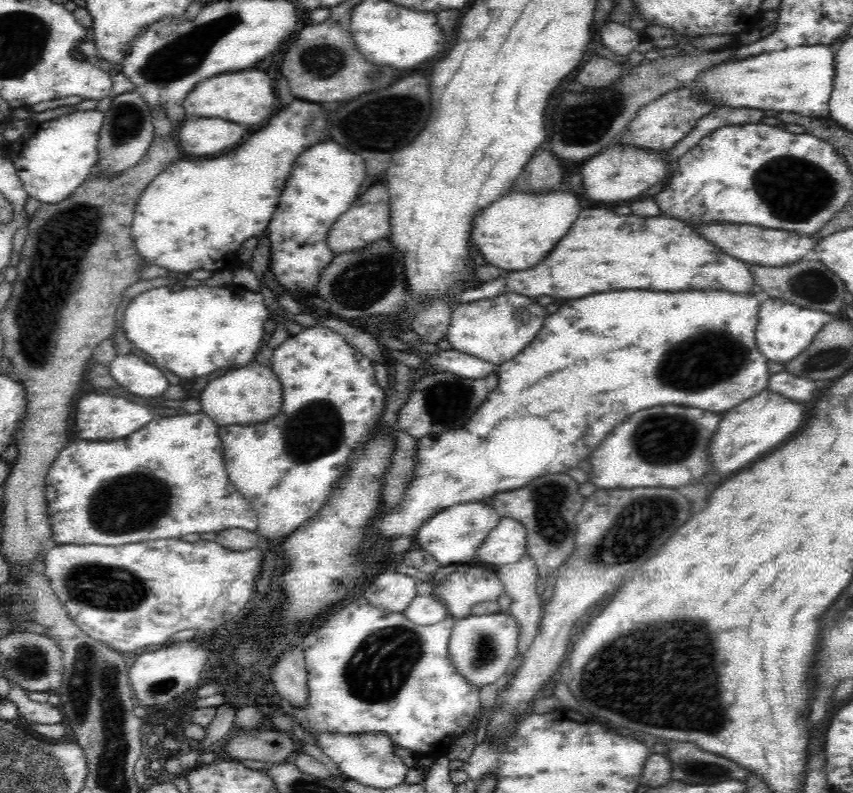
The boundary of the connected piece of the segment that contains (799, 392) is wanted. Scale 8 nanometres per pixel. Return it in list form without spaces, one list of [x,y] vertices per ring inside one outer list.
[[[780,372],[780,374],[774,374],[768,382],[768,388],[772,392],[778,392],[784,397],[788,397],[790,400],[796,400],[796,402],[806,402],[806,400],[812,400],[816,394],[818,394],[818,384],[810,378],[796,378],[788,372]]]

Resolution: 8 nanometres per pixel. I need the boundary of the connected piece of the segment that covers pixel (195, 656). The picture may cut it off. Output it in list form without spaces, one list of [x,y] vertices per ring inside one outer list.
[[[194,639],[168,642],[158,650],[150,650],[142,654],[134,664],[128,666],[129,684],[134,686],[134,698],[137,704],[154,706],[173,700],[199,683],[200,674],[204,672],[204,665],[208,662],[208,648]]]

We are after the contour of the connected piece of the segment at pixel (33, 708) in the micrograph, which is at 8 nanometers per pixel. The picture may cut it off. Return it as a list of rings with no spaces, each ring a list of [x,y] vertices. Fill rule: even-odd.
[[[11,684],[8,695],[2,700],[14,702],[17,706],[18,716],[27,723],[36,724],[60,724],[63,716],[58,706],[49,703],[40,703],[31,700],[28,695],[30,692],[18,685]]]

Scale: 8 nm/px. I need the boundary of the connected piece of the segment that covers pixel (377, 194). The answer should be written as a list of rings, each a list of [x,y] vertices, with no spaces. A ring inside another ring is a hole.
[[[376,184],[364,193],[364,196],[355,200],[340,218],[332,224],[326,237],[326,243],[330,247],[333,256],[346,252],[362,250],[364,246],[388,238],[390,232],[389,223],[389,196],[384,184]]]

